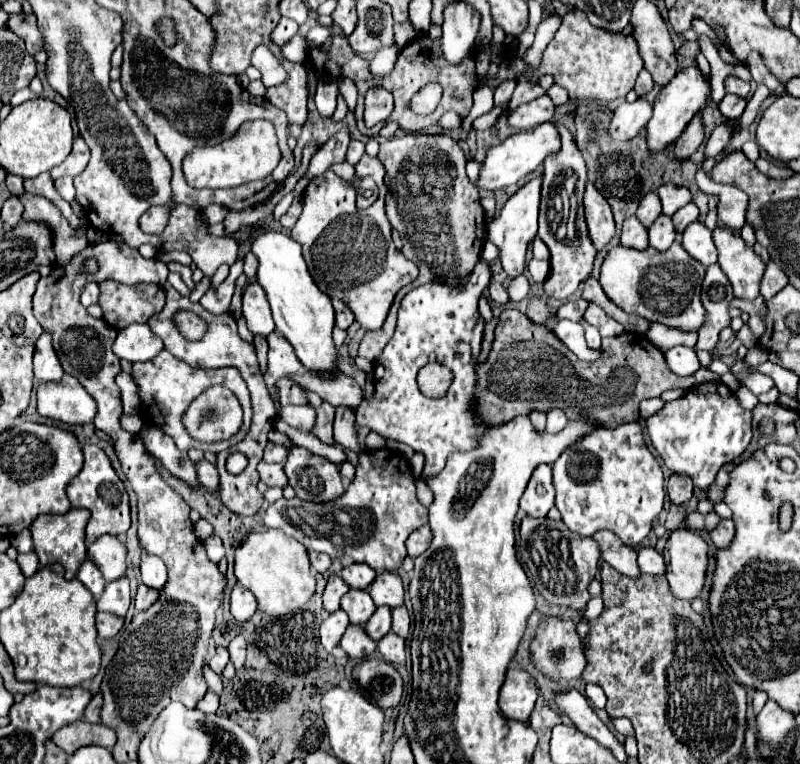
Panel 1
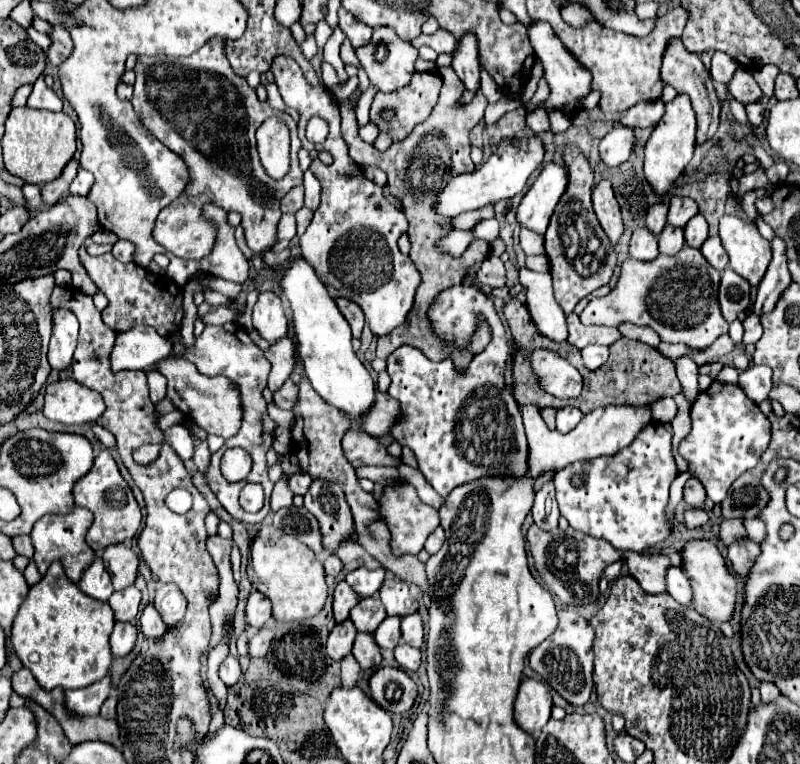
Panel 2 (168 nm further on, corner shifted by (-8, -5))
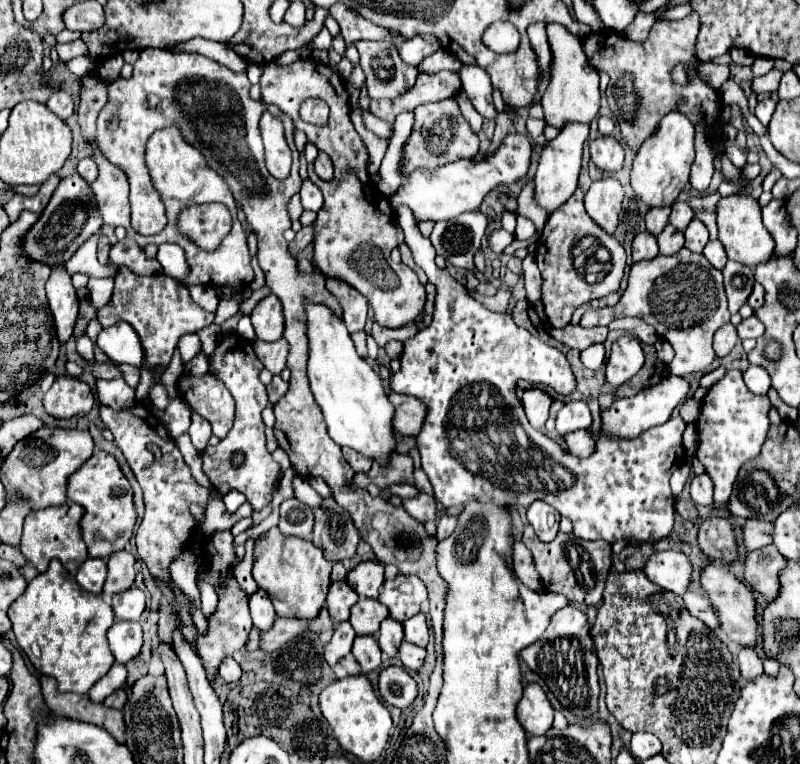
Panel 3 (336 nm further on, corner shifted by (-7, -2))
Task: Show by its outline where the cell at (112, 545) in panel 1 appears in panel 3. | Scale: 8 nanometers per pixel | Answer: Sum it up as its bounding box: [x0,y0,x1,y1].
[103,551,135,597]

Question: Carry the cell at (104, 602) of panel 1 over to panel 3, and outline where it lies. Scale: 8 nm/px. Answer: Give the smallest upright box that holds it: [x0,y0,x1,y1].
[111,587,145,621]

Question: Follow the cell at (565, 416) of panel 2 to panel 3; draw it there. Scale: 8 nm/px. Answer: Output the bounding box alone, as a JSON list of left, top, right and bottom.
[557,401,593,435]

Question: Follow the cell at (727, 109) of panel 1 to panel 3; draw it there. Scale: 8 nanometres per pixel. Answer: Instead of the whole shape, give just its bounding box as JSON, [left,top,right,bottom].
[755,99,775,127]

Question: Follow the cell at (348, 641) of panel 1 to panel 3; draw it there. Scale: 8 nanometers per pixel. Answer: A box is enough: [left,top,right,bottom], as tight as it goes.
[353,635,381,673]

